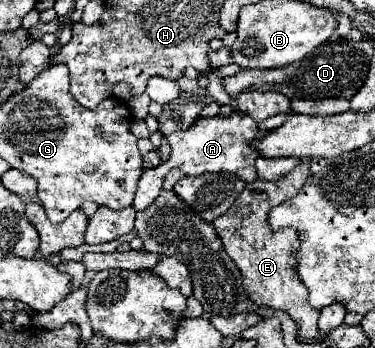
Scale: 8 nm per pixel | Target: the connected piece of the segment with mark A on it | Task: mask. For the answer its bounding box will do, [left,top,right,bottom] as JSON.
[132,111,270,211]

